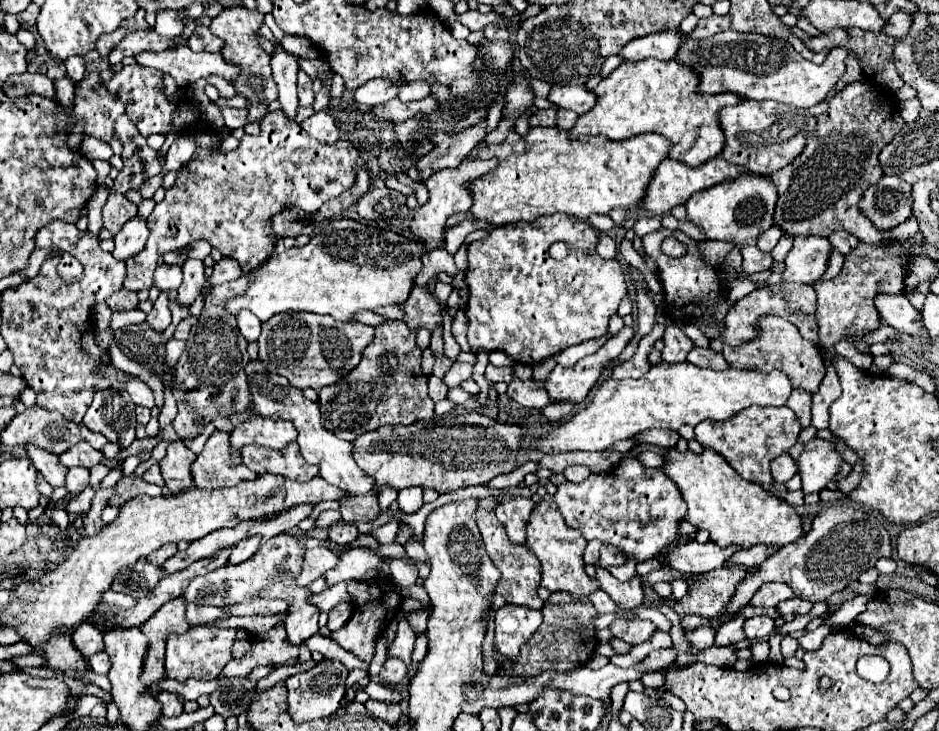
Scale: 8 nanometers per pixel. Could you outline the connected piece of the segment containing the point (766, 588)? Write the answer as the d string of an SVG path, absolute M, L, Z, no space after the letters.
M765 582L757 592L755 596L751 598L751 604L753 606L765 606L765 608L771 608L771 606L777 606L779 602L783 600L789 600L793 598L795 592L789 584L783 584L783 582Z

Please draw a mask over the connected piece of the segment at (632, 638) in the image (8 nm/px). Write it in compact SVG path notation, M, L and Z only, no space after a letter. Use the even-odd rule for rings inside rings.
M619 618L609 626L609 630L617 638L635 646L635 644L645 642L655 632L655 624L649 620L623 620L623 618Z

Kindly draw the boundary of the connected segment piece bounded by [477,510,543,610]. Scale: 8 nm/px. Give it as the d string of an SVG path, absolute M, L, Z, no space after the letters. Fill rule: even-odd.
M477 510L477 526L481 530L481 538L485 542L487 554L491 556L493 564L501 572L501 578L495 586L495 594L501 594L509 604L519 604L539 610L543 606L543 600L537 596L539 578L541 578L541 564L537 564L537 558L529 552L527 546L513 548L513 544L509 544L505 528L501 528L499 520L495 518L495 510Z

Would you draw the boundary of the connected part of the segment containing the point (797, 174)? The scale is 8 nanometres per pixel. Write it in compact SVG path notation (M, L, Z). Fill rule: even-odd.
M853 82L835 94L829 110L817 118L817 130L809 136L805 152L793 160L793 164L769 176L779 194L773 220L783 234L829 236L835 230L845 230L859 240L877 244L891 238L912 238L919 232L918 223L912 218L890 231L879 230L859 210L863 192L883 176L877 158L879 152L905 126L899 108L893 108L893 104L881 108L881 112L873 112L873 104L869 104L873 92L879 92L879 88L865 82Z

